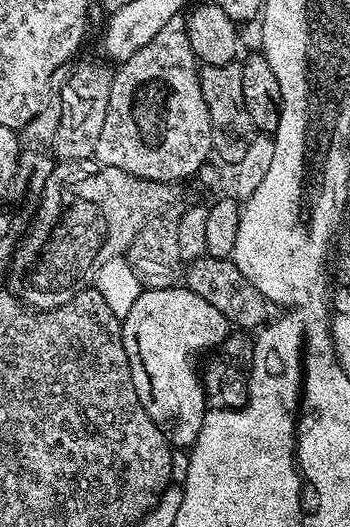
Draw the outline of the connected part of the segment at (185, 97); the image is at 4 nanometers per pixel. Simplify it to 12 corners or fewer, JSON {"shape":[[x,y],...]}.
{"shape":[[186,19],[111,78],[94,159],[183,182],[213,152]]}

